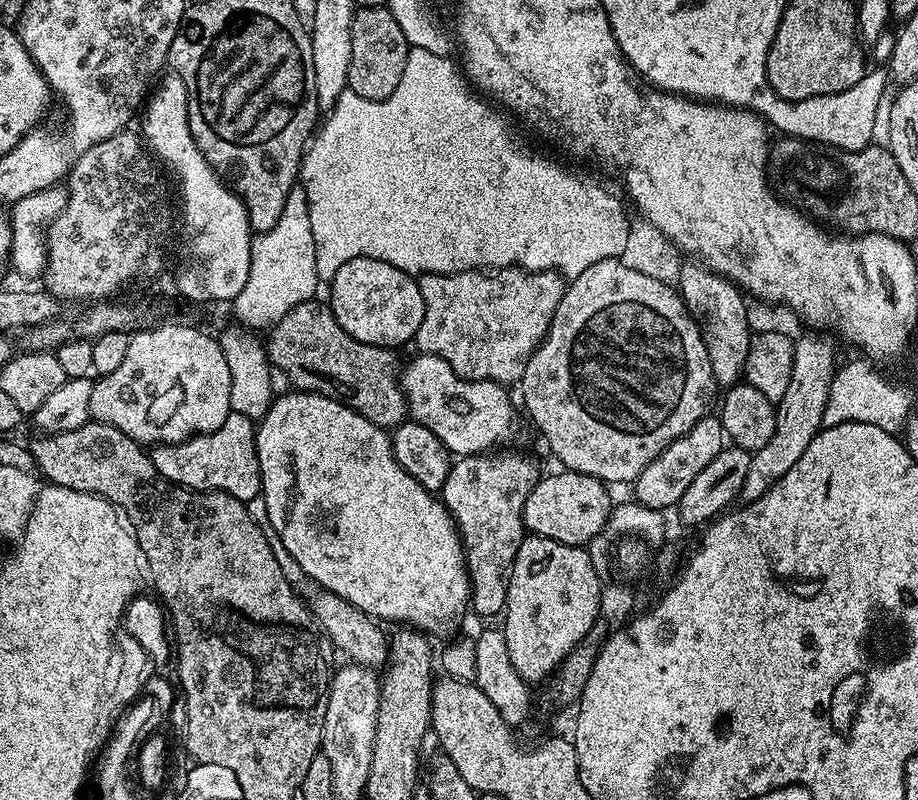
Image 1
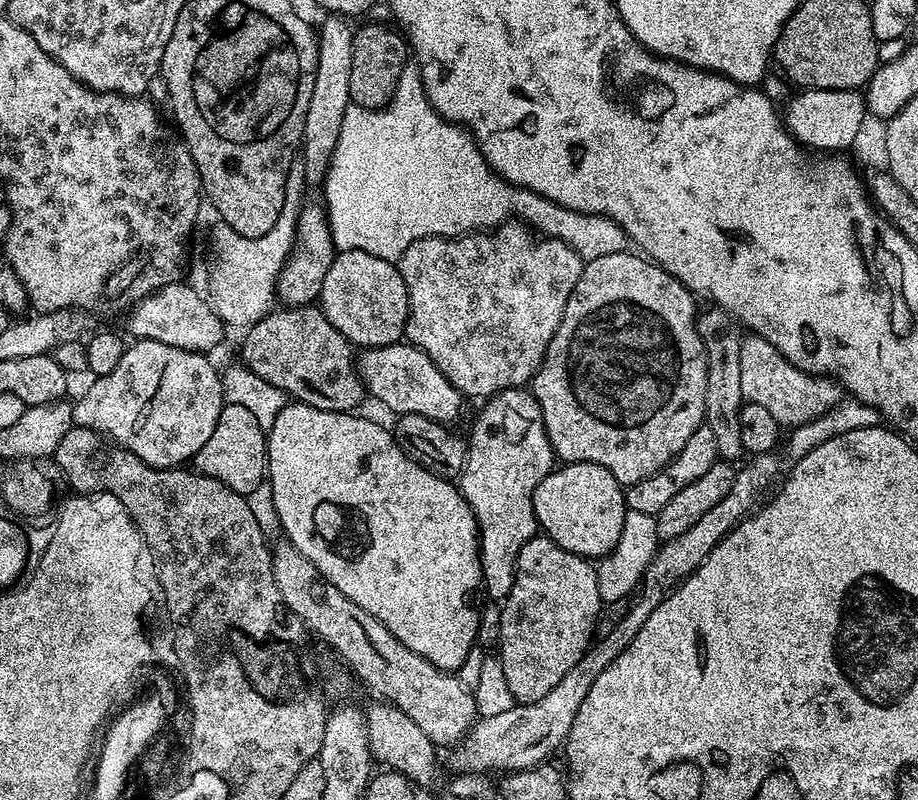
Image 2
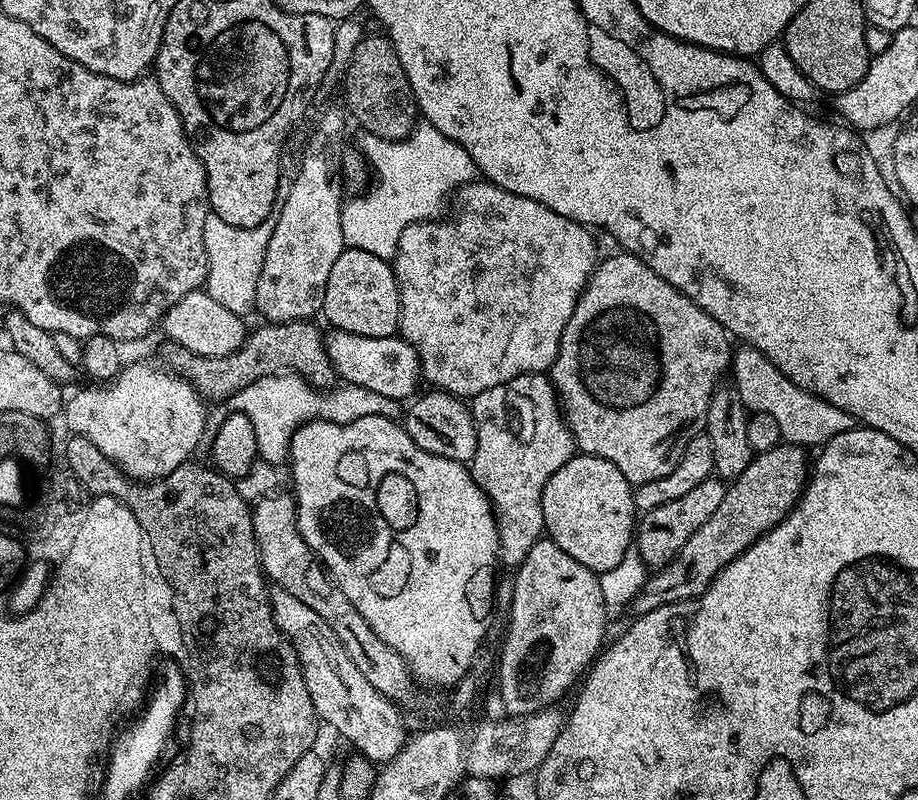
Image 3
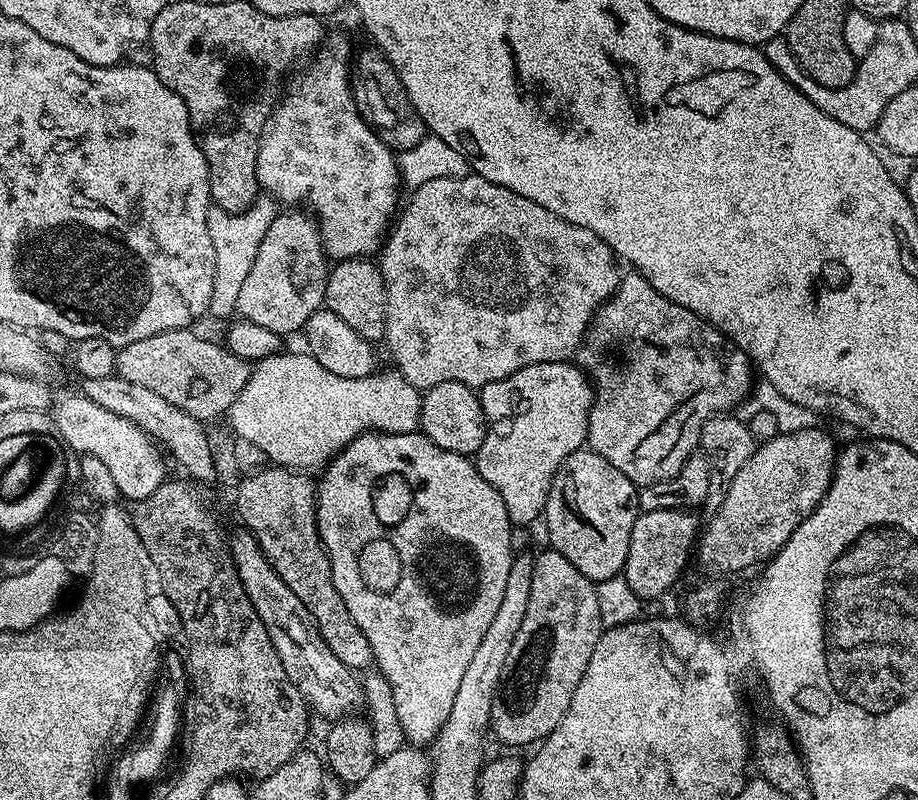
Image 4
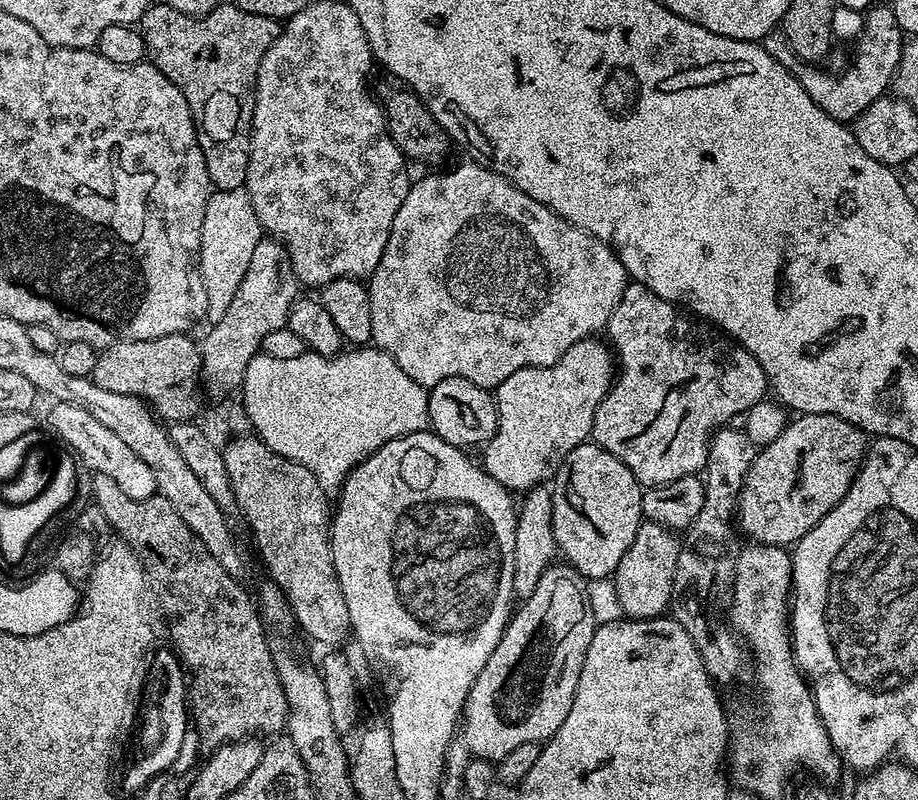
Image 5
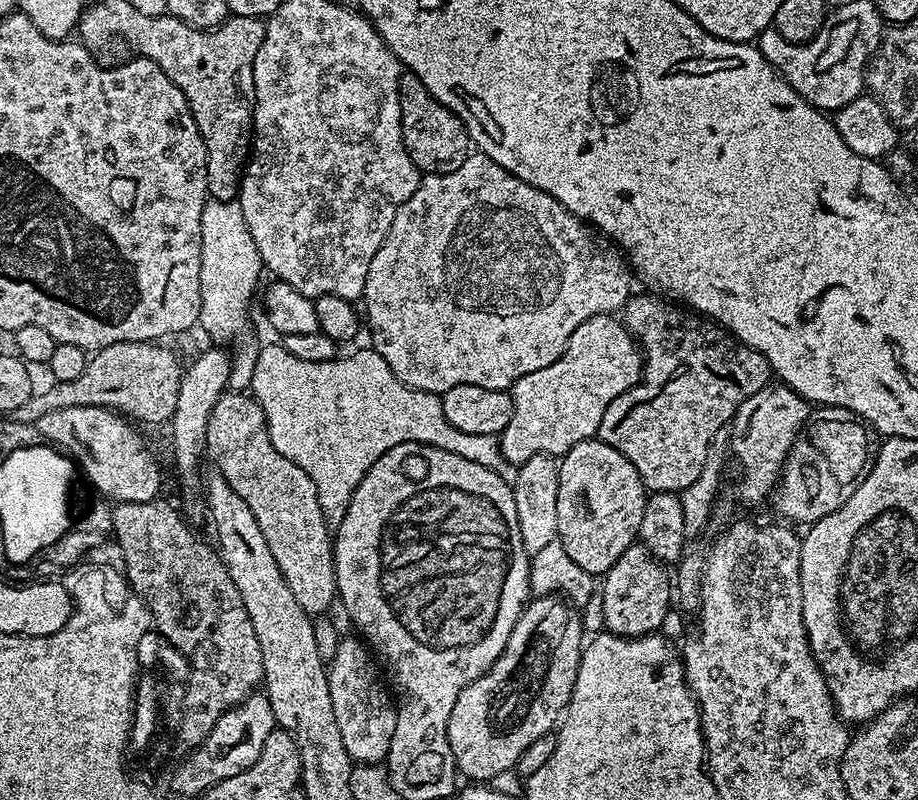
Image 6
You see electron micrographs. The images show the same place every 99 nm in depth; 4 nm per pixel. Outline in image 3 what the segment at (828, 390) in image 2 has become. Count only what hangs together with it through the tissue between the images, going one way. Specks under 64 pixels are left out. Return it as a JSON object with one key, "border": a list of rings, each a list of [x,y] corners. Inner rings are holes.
{"border":[[[742,344],[733,351],[730,374],[734,376],[732,386],[749,413],[766,413],[774,418],[785,441],[799,446],[823,446],[830,438],[856,426],[856,421],[850,414],[790,382],[761,351],[754,350],[753,347]]]}

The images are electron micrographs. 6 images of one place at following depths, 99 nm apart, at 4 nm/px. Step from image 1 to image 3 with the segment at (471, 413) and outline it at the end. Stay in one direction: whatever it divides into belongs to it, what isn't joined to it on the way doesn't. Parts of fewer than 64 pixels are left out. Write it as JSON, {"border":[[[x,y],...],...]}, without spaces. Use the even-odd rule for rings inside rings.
{"border":[[[332,328],[325,335],[324,345],[332,368],[343,383],[362,386],[362,390],[374,390],[374,394],[382,394],[384,398],[397,402],[407,401],[417,395],[416,387],[422,384],[420,359],[412,343],[403,336],[366,338],[362,334]]]}

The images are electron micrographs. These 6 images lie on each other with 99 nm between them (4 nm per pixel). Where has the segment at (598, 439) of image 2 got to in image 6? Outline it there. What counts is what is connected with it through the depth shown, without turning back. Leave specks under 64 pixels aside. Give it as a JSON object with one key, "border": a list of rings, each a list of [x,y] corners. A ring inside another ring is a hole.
{"border":[[[655,294],[633,295],[622,309],[622,323],[642,349],[644,370],[640,380],[626,394],[614,398],[602,414],[598,433],[618,454],[625,456],[638,470],[645,489],[653,492],[681,493],[702,473],[706,452],[714,434],[731,424],[738,406],[758,390],[767,388],[774,373],[770,362],[758,350],[743,344],[726,328]]]}

